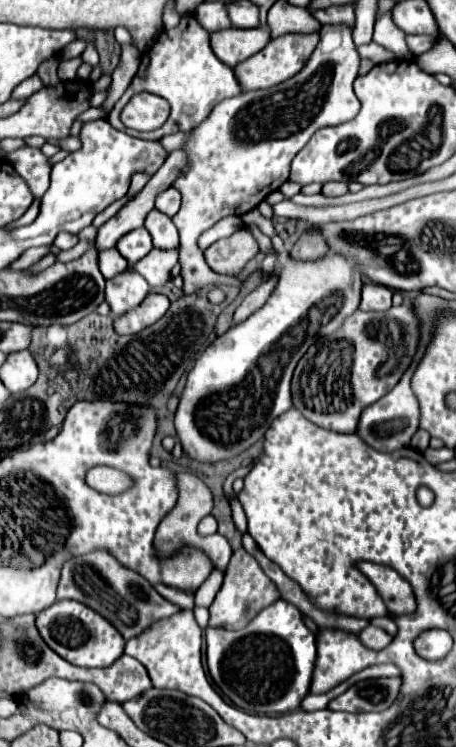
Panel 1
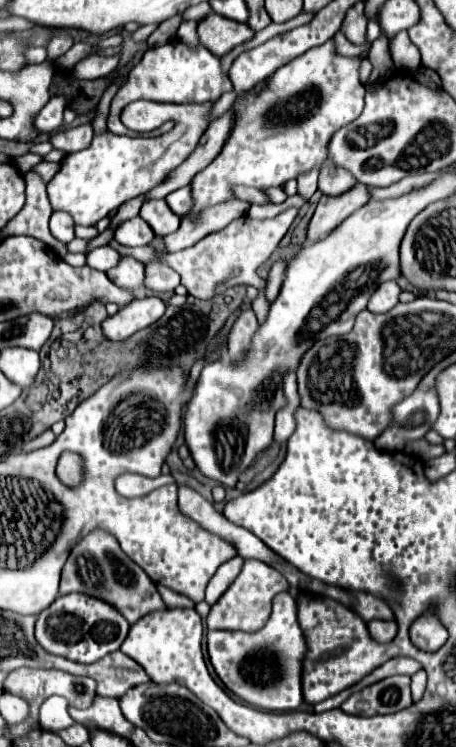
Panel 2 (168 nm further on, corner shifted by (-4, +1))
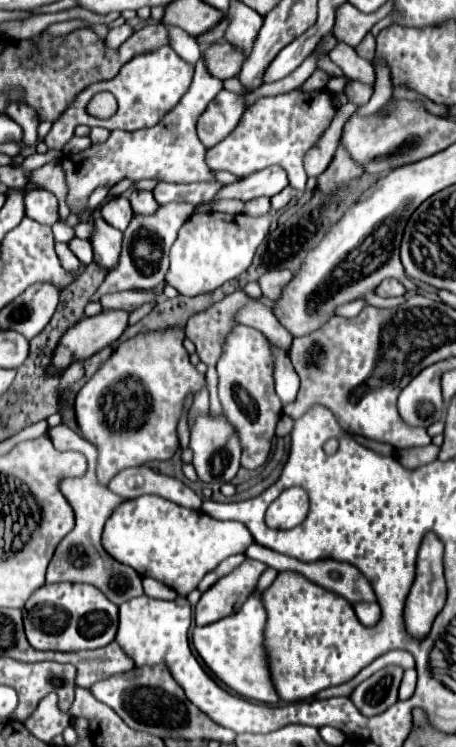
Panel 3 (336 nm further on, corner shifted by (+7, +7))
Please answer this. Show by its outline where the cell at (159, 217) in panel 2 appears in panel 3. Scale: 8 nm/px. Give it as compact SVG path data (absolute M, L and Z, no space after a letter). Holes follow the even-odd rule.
M134 190L130 196L130 204L132 204L132 210L140 214L148 214L158 208L158 202L154 200L152 192L146 192L146 190Z

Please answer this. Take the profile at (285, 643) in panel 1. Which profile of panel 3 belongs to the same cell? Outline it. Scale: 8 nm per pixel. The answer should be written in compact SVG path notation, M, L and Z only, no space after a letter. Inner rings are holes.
M256 590L240 608L240 612L222 618L208 626L196 626L192 632L192 642L204 664L236 694L248 700L264 702L264 704L276 704L278 694L274 692L274 686L270 682L270 672L266 664L266 654L262 646L264 638L264 624L266 624L266 612L260 602L260 592Z

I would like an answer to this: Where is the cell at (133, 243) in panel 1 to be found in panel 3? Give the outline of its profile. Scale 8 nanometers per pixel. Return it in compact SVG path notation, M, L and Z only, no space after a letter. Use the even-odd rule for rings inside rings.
M118 196L118 198L106 200L106 202L100 206L100 214L102 214L102 218L104 218L110 226L114 226L114 228L118 228L120 232L124 232L124 230L128 228L128 224L130 224L134 212L132 212L132 208L130 208L128 198Z

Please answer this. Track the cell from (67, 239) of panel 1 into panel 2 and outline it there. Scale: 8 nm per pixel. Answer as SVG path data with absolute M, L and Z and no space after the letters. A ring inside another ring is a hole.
M53 212L51 222L49 222L49 228L51 228L51 234L53 234L57 240L61 240L63 244L69 244L69 242L75 238L73 218L71 218L69 214Z

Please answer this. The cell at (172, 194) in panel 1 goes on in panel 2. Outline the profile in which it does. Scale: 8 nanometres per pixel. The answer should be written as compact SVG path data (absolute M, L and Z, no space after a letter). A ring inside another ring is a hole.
M187 186L187 188L179 188L179 190L171 192L165 200L167 200L169 208L171 208L177 216L183 216L185 210L191 208L191 190L189 190L189 186Z

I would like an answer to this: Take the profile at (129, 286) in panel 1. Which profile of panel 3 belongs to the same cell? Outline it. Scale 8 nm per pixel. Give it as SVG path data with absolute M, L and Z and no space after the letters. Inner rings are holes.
M92 214L90 222L94 224L94 234L90 236L90 244L94 250L94 262L106 270L112 270L112 266L118 264L118 258L120 258L122 232L106 224L104 218L100 218L98 214Z

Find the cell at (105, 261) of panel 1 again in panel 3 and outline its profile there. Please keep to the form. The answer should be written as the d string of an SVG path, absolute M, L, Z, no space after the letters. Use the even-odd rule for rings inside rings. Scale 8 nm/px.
M72 238L68 242L68 248L78 256L78 260L82 264L90 264L92 262L92 246L88 240L80 240L80 238Z

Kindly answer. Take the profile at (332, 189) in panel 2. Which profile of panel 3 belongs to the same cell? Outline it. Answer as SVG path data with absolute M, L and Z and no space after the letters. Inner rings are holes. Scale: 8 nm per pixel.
M348 102L344 108L340 108L340 116L336 116L332 120L332 124L322 132L322 136L318 138L316 146L312 146L306 156L304 156L304 168L308 172L308 176L320 176L328 164L332 162L332 156L336 152L338 140L342 136L342 126L346 124L348 116L356 110L356 104Z

